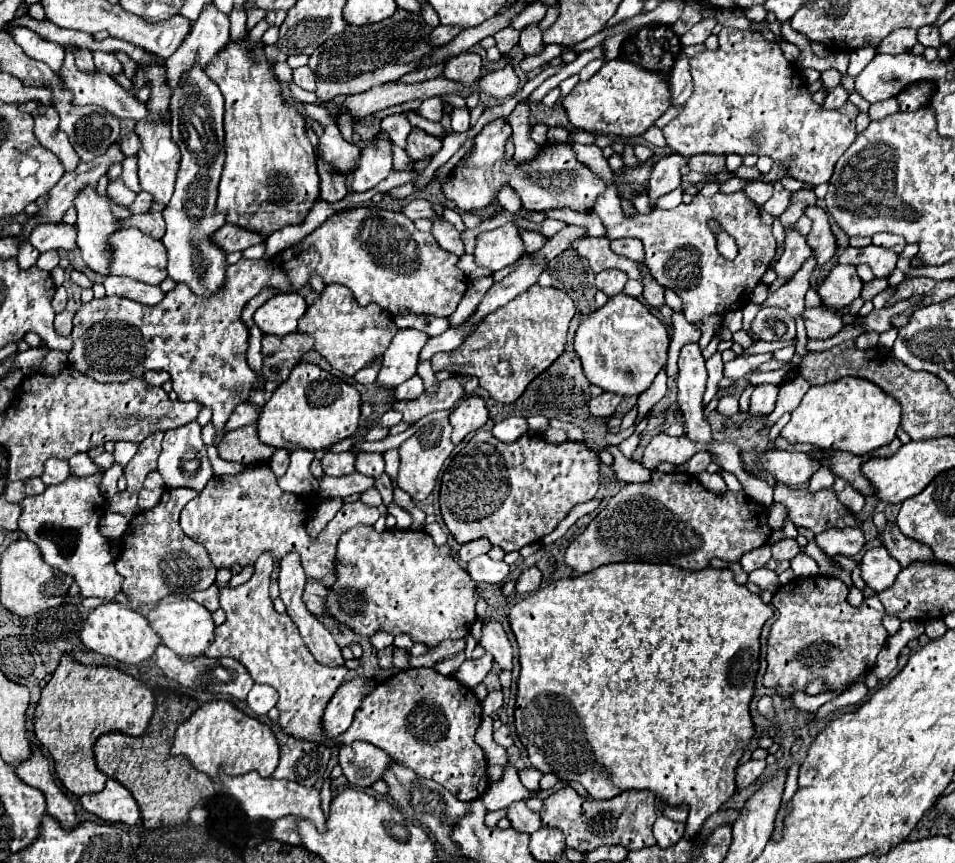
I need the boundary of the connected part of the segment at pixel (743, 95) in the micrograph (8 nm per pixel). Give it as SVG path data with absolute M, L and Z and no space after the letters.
M723 28L719 32L719 48L715 52L703 50L689 58L689 70L693 78L693 94L685 102L683 110L663 128L667 146L685 158L697 154L769 156L785 168L789 178L819 186L829 182L835 162L855 140L857 106L845 102L841 108L825 110L821 104L815 104L799 68L783 56L783 50L775 42L765 40L759 32Z

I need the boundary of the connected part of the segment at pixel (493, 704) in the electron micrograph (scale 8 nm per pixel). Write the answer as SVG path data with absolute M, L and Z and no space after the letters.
M491 690L489 696L481 702L481 706L483 706L483 714L485 714L485 716L493 714L495 710L501 708L501 704L503 704L503 692L501 692L501 690Z

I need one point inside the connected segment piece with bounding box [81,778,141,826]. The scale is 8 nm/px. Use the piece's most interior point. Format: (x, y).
(114, 804)

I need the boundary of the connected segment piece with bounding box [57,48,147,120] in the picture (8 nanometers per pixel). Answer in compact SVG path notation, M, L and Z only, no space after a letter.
M68 48L65 52L65 62L61 66L61 70L57 72L59 78L61 78L61 84L65 90L73 92L73 106L87 106L87 104L93 104L93 106L99 106L107 112L111 112L113 116L117 118L133 118L133 120L139 120L139 118L145 118L147 116L147 106L145 104L139 104L139 100L131 94L131 92L125 92L109 74L89 74L89 72L83 72L75 66L75 49Z

